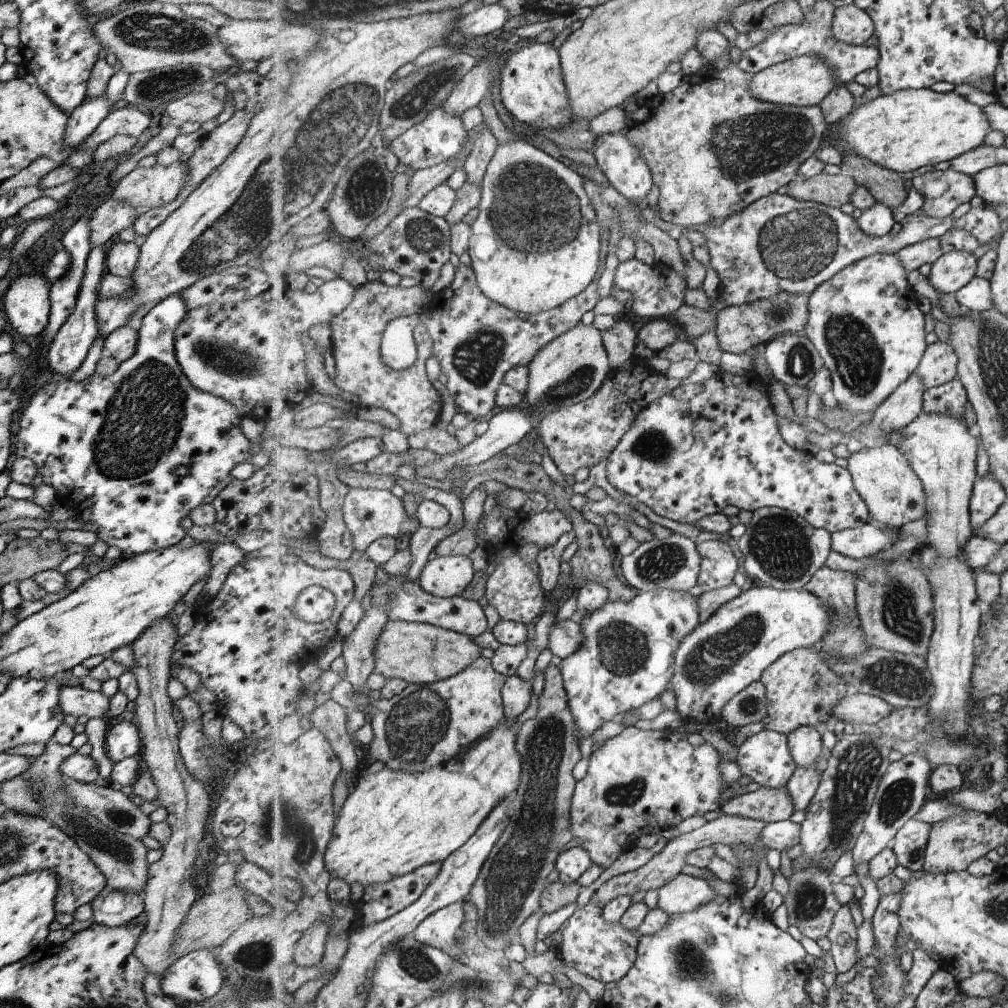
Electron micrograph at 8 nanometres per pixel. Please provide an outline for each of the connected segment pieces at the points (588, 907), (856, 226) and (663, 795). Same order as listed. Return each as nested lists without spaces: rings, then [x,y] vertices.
[[[593,897],[582,908],[577,909],[561,926],[562,942],[558,950],[560,958],[571,968],[603,984],[622,980],[634,965],[638,956],[638,941],[643,936],[661,932],[671,915],[658,907],[650,911],[642,926],[636,931],[628,932],[619,924],[609,924],[604,918],[601,902]]]
[[[777,193],[757,200],[740,214],[727,218],[719,226],[703,224],[697,226],[697,232],[701,231],[707,238],[706,246],[710,256],[710,267],[713,273],[720,279],[718,288],[719,297],[723,299],[726,307],[745,306],[745,304],[756,304],[767,298],[775,298],[781,292],[787,294],[801,294],[811,296],[823,282],[831,280],[835,274],[852,265],[859,259],[875,254],[899,253],[903,248],[913,244],[930,240],[931,238],[941,239],[949,230],[967,230],[975,236],[980,244],[991,244],[993,240],[999,240],[1001,235],[1001,216],[995,205],[983,203],[970,210],[960,218],[952,216],[946,218],[929,217],[920,213],[908,216],[907,222],[902,224],[897,234],[887,234],[883,238],[873,237],[861,230],[860,223],[853,218],[843,214],[839,208],[829,207],[825,204],[818,204],[814,201],[799,201],[788,195]]]
[[[626,727],[590,756],[588,774],[578,782],[572,799],[573,838],[584,839],[581,846],[589,852],[591,860],[608,869],[629,850],[627,845],[632,845],[641,836],[659,834],[667,827],[682,826],[693,816],[712,811],[720,813],[723,806],[721,794],[728,788],[720,766],[721,756],[711,744],[693,746],[687,740],[681,740],[672,729],[655,731]]]

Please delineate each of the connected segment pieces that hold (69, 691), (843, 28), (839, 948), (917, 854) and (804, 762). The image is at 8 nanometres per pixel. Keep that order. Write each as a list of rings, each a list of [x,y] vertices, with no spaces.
[[[59,679],[59,709],[63,715],[71,715],[75,719],[78,716],[107,718],[107,708],[109,708],[109,698],[105,698],[100,691],[89,692],[83,690],[81,686],[71,686],[68,680]]]
[[[855,4],[837,9],[833,34],[837,40],[854,46],[864,45],[876,33],[876,25],[867,11]]]
[[[843,905],[835,916],[830,940],[829,954],[832,956],[838,973],[849,972],[859,960],[859,948],[856,946],[858,943],[858,928],[853,922],[853,914],[851,914],[849,906]]]
[[[913,818],[897,832],[892,849],[898,858],[899,866],[913,873],[923,869],[931,828],[931,824]]]
[[[803,726],[788,735],[789,750],[799,768],[809,768],[818,763],[824,753],[822,735],[813,726]]]

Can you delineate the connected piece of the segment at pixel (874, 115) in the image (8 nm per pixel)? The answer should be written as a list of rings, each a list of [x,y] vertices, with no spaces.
[[[904,89],[896,94],[882,95],[876,100],[856,107],[836,127],[830,129],[826,145],[832,145],[841,153],[857,154],[877,166],[883,166],[897,173],[911,172],[922,166],[934,166],[939,162],[954,160],[963,154],[976,150],[985,142],[985,136],[992,131],[985,110],[955,91],[937,93],[929,89]]]

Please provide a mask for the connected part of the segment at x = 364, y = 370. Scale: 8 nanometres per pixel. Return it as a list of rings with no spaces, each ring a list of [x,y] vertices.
[[[356,281],[355,298],[353,302],[333,320],[332,328],[332,351],[335,360],[334,382],[341,392],[343,399],[355,408],[381,408],[393,414],[399,420],[399,431],[406,436],[427,430],[434,426],[441,414],[443,402],[441,394],[435,390],[427,376],[427,360],[433,356],[433,338],[427,332],[427,326],[419,323],[414,331],[416,342],[418,343],[418,360],[407,370],[397,371],[389,366],[385,366],[383,356],[381,356],[381,346],[383,343],[383,332],[395,318],[418,316],[421,308],[425,305],[425,291],[418,284],[411,288],[405,286],[387,286],[383,282]]]

